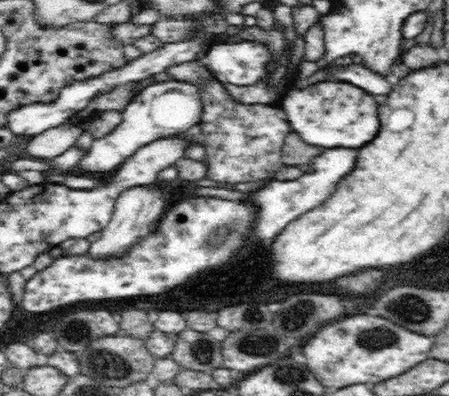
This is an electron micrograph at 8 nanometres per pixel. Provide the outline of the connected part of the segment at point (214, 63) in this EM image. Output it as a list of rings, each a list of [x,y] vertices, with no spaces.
[[[214,42],[201,61],[216,73],[220,82],[249,85],[262,76],[269,54],[258,42]]]

